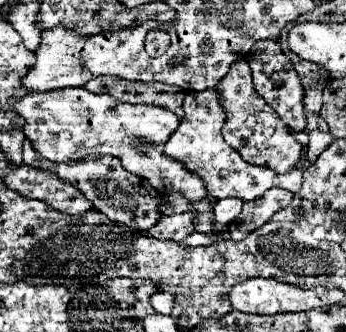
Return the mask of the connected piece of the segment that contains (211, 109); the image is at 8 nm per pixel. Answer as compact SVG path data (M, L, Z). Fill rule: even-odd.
M205 89L201 93L189 91L183 101L183 111L185 111L185 119L171 135L171 139L165 143L163 153L183 163L187 171L201 177L207 187L207 197L217 201L225 197L253 201L273 187L287 189L291 193L297 193L301 189L301 175L303 175L301 169L291 169L289 173L279 175L271 169L249 165L241 159L241 155L233 147L225 143L225 139L221 137L221 129L225 123L225 109L221 107L221 97L217 95L217 89Z

